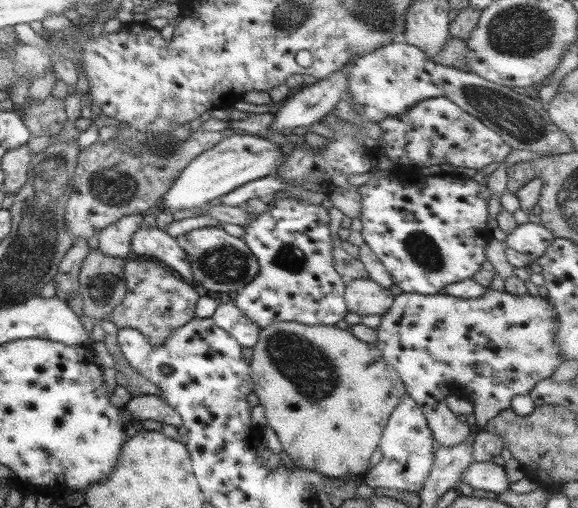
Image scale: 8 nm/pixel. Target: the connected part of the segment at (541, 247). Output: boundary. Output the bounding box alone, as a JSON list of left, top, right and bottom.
[506,222,554,260]

